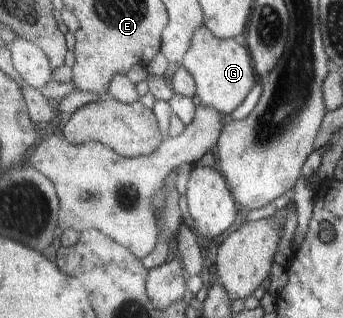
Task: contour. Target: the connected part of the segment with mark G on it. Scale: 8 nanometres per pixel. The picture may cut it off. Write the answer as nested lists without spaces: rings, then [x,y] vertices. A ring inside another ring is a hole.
[[[206,25],[196,30],[192,47],[182,63],[195,77],[202,104],[215,107],[221,114],[234,113],[250,97],[256,83],[261,81],[249,47],[244,47],[234,38],[223,40],[216,37]]]

